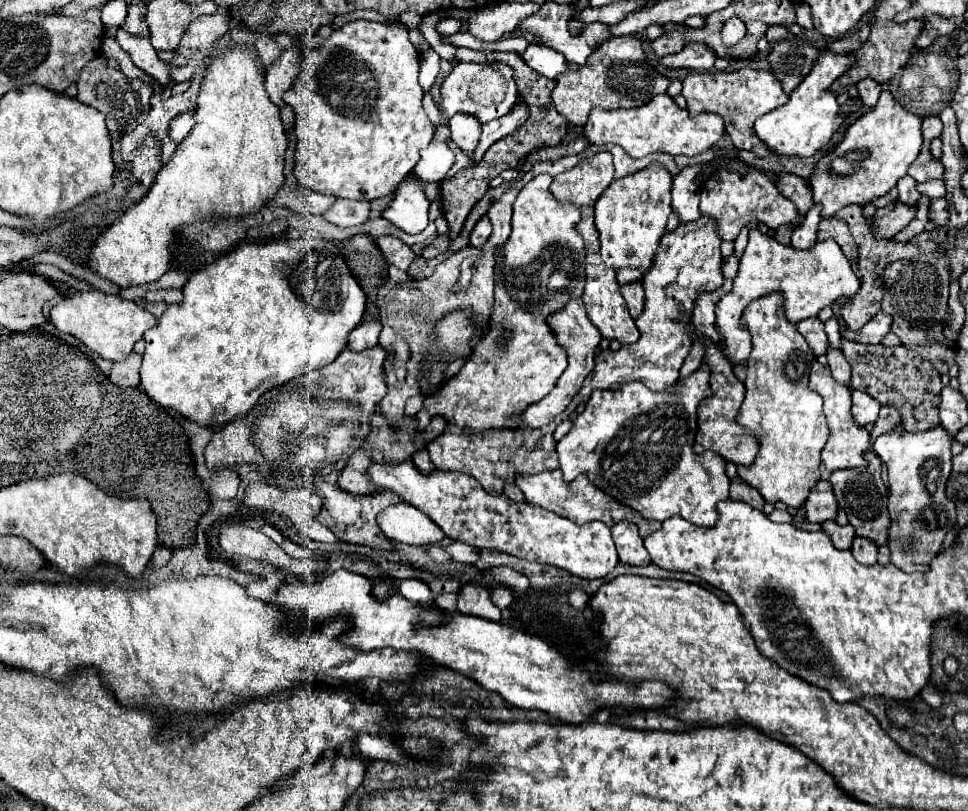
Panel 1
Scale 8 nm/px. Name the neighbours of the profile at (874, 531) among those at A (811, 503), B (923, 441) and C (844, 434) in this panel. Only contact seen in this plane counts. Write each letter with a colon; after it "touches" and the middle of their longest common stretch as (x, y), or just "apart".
A: touches (833, 493)
B: touches (889, 526)
C: touches (855, 467)

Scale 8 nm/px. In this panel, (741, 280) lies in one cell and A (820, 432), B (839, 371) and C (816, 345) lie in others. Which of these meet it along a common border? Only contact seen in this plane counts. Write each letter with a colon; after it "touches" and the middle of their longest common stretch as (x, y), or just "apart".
A: touches (746, 323)
B: apart
C: touches (805, 319)

